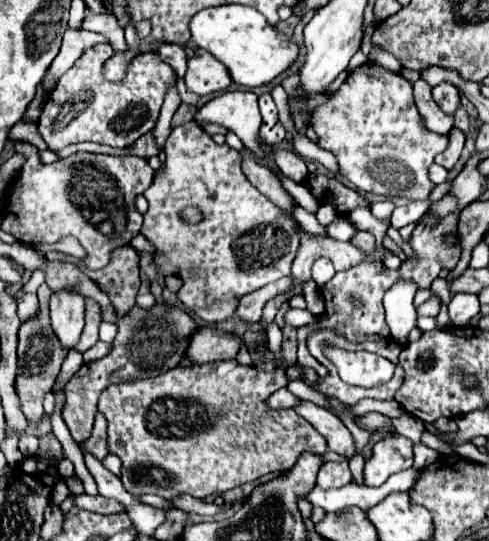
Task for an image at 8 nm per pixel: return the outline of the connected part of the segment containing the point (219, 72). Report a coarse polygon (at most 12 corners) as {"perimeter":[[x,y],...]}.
{"perimeter":[[196,49],[188,59],[186,87],[196,95],[232,85],[224,63]]}

